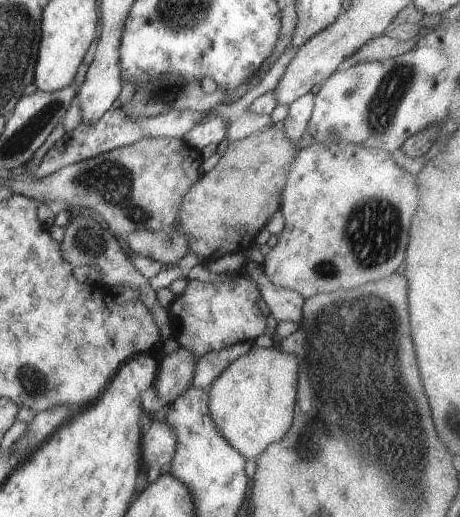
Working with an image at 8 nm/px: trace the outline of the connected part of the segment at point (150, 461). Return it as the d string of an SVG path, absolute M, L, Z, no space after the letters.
M153 417L150 429L142 434L140 453L142 453L142 469L136 479L138 493L147 487L150 476L156 474L162 467L170 465L176 453L176 433L166 419Z

